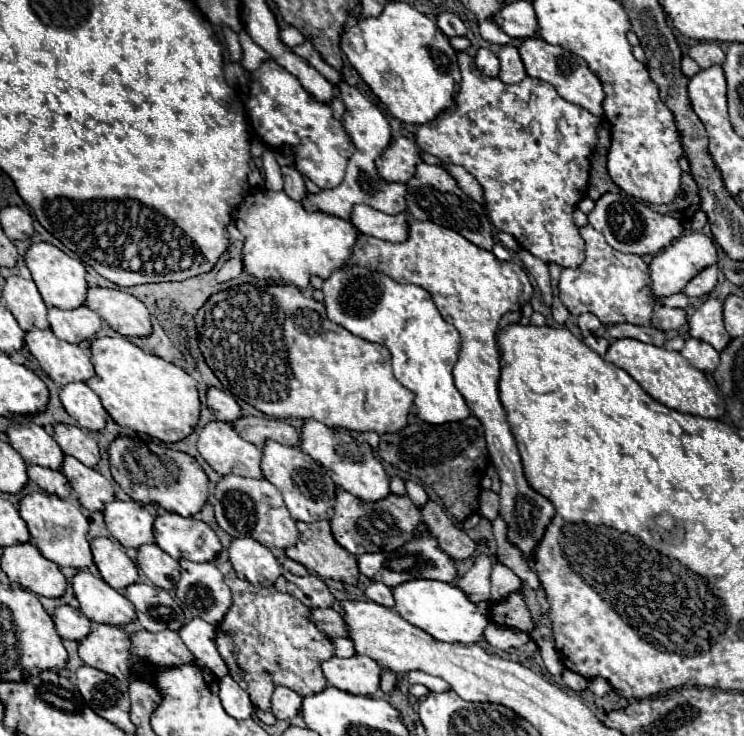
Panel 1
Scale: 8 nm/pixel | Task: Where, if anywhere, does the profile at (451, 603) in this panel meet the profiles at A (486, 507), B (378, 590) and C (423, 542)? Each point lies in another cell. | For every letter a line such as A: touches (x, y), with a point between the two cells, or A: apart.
A: apart
B: touches (393, 597)
C: touches (425, 578)

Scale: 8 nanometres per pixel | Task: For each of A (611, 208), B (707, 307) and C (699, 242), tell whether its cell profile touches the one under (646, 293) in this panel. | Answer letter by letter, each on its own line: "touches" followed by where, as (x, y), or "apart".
A: touches (610, 244)
B: apart
C: touches (650, 284)

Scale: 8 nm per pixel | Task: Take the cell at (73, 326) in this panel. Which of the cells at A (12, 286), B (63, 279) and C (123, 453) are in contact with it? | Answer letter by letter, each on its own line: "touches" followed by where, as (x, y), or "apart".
A: touches (47, 318)
B: touches (65, 309)
C: apart

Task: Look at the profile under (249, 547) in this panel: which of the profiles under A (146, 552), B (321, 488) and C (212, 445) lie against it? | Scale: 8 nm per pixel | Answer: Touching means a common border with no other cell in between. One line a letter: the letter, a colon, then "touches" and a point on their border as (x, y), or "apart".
A: apart
B: apart
C: apart

